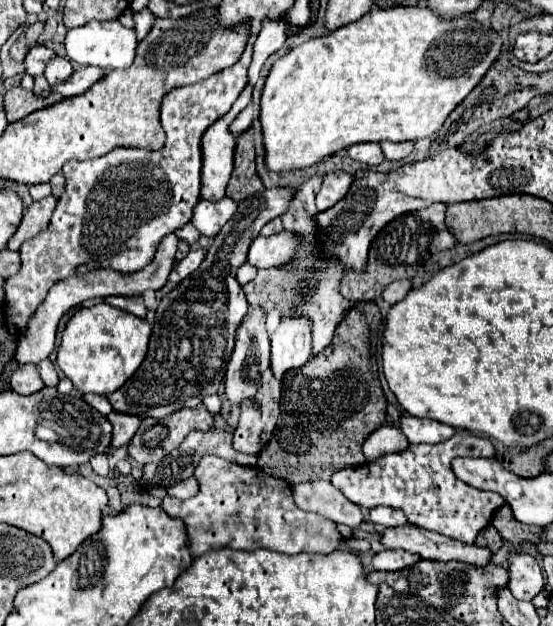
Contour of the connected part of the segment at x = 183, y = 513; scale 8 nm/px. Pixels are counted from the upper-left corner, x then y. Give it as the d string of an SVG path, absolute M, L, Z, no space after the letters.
M204 456L194 470L200 492L190 500L166 496L162 502L164 512L180 518L186 528L186 544L192 556L202 556L210 550L274 550L282 554L320 552L330 554L342 544L336 522L304 512L294 504L292 488L286 480L264 474L254 466L240 466L220 456Z

